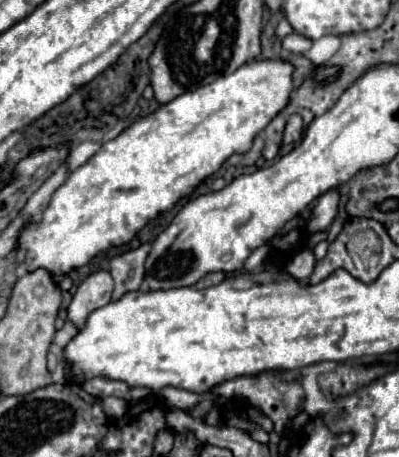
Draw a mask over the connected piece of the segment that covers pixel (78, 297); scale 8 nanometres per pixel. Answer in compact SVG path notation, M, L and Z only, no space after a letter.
M97 271L91 277L87 277L79 285L79 289L73 295L73 301L67 309L69 311L69 321L77 329L81 329L85 325L87 317L95 309L99 309L99 307L103 307L111 301L111 291L113 291L113 279L111 279L109 271Z

